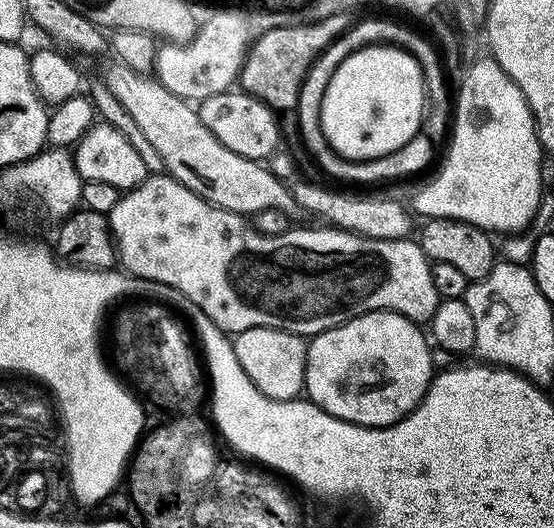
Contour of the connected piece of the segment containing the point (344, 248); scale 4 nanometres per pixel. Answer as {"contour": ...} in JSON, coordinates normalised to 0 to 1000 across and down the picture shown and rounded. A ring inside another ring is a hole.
{"contour":[[[271,331],[249,354],[229,360],[213,377],[213,384],[206,384],[206,400],[199,400],[191,409],[209,460],[215,500],[236,523],[255,525],[265,532],[300,536],[307,544],[314,544],[323,555],[336,559],[336,566],[343,566],[343,574],[350,574],[365,587],[395,623],[403,623],[413,634],[424,634],[458,619],[480,619],[482,623],[507,623],[518,631],[561,642],[574,631],[585,631],[590,623],[601,623],[625,612],[634,600],[688,589],[724,593],[729,600],[740,602],[742,608],[773,612],[778,610],[780,598],[785,597],[798,568],[780,534],[780,506],[773,487],[758,473],[756,462],[749,455],[699,456],[697,453],[661,451],[650,443],[635,441],[632,436],[605,430],[585,430],[588,434],[522,430],[513,441],[487,445],[466,438],[460,424],[442,405],[417,403],[401,392],[383,388],[301,331]]]}

